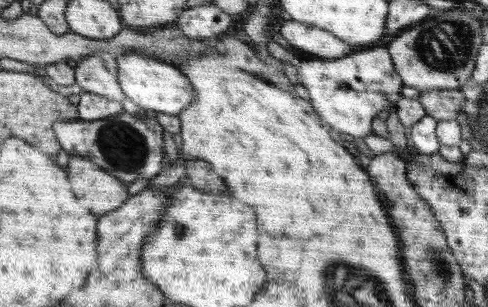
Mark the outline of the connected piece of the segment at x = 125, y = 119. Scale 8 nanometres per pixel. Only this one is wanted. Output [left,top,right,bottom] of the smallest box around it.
[55,111,163,185]

